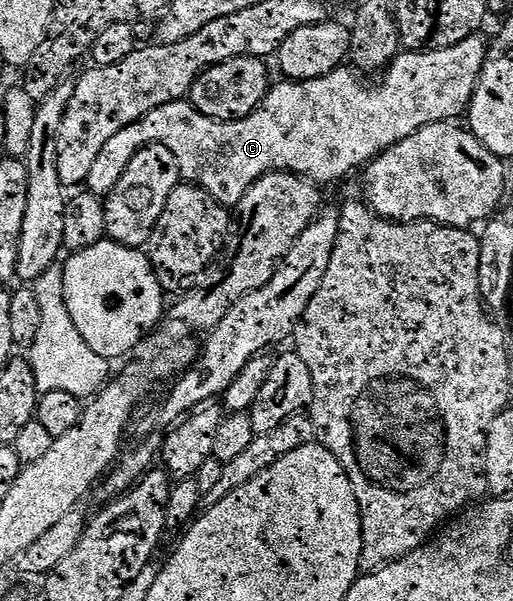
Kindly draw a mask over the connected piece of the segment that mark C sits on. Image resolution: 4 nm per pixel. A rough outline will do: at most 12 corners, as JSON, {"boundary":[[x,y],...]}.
{"boundary":[[490,43],[280,81],[219,123],[167,103],[114,133],[107,197],[145,143],[229,209],[270,171],[317,185],[467,112]]}

